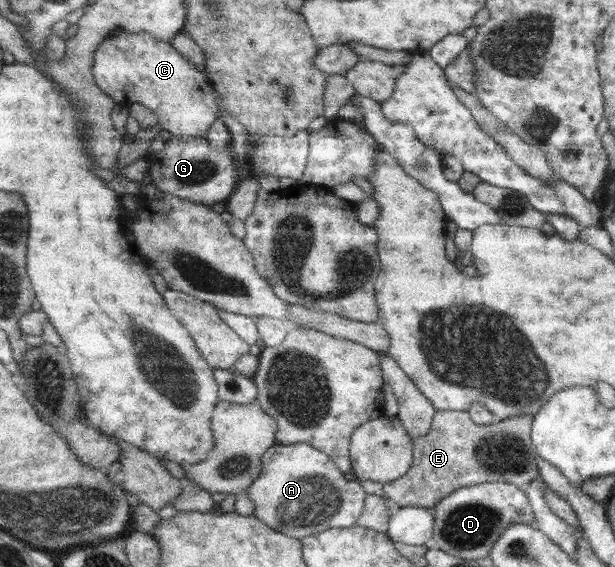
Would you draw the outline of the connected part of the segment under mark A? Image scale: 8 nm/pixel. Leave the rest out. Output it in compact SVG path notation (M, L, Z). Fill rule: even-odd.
M297 442L291 445L273 444L261 459L261 472L249 486L249 499L255 505L254 516L278 533L301 540L302 538L326 531L330 528L355 526L363 513L365 489L352 475L343 474L331 458L312 445Z

